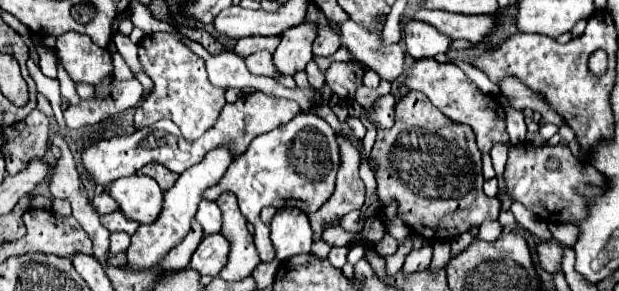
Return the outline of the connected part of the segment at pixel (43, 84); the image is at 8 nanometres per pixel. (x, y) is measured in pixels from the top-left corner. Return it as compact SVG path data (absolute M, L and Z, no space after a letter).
M28 58L26 65L30 76L32 76L32 80L34 80L36 86L38 86L38 92L42 92L42 94L50 100L52 110L54 110L54 118L56 118L58 126L60 126L60 128L66 128L64 116L62 116L62 108L60 108L60 84L58 84L58 80L46 78L46 76L40 72L40 68L34 64L32 58Z

